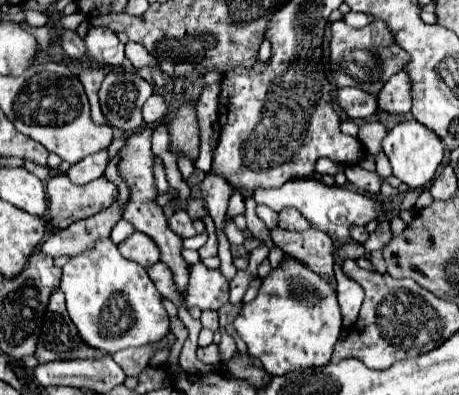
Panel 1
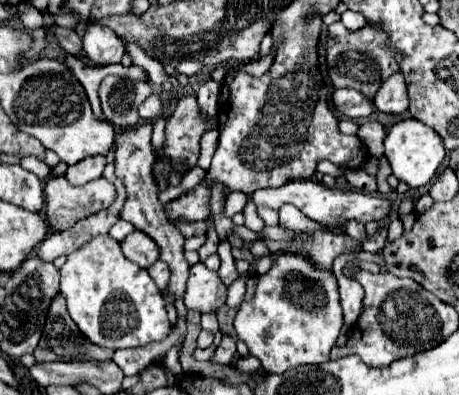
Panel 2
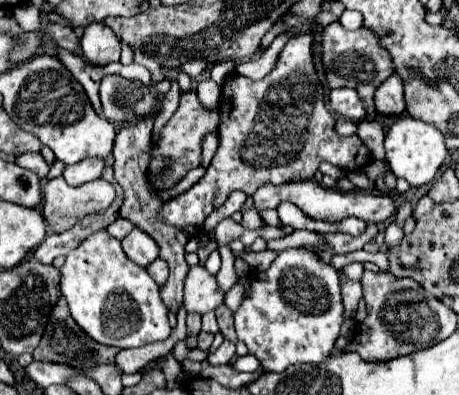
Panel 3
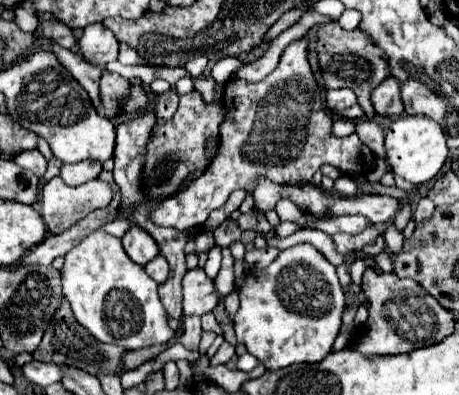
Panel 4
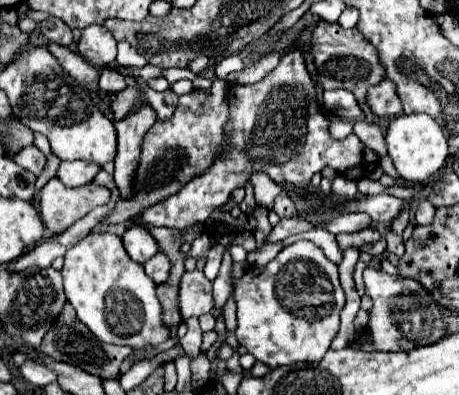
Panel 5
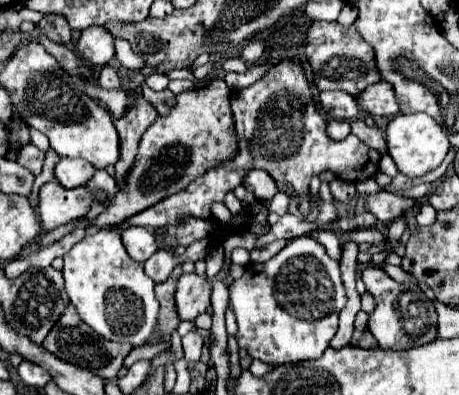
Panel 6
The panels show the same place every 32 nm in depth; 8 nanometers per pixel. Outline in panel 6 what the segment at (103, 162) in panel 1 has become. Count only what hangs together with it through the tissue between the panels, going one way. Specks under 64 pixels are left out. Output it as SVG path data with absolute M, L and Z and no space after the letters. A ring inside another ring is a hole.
M60 160L56 166L56 180L66 188L78 188L84 186L94 172L96 168L86 160Z

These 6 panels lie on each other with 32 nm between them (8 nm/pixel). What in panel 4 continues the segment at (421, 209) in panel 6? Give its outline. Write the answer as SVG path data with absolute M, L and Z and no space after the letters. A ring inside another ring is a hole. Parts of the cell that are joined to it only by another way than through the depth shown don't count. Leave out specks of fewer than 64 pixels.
M426 196L426 198L420 198L420 202L418 202L416 210L414 210L414 220L416 220L416 222L422 222L422 220L430 218L432 212L434 212L434 204L432 204L432 200L430 200L428 196Z

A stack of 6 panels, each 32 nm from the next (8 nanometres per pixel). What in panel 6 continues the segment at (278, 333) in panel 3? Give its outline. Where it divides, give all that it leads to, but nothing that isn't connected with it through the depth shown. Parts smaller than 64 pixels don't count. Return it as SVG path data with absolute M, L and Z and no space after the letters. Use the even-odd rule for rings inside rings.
M300 236L288 242L280 254L268 260L268 264L248 264L244 276L230 284L230 304L238 320L238 346L246 348L256 360L280 366L300 360L316 360L324 354L338 330L338 314L346 306L346 292L340 280L338 262L332 260L316 240Z

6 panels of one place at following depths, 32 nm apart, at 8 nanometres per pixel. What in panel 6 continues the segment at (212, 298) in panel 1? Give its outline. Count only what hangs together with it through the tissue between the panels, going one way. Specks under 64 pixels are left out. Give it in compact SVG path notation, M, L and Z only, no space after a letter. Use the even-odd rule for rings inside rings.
M196 272L182 274L176 288L176 308L180 320L194 320L204 314L210 308L210 294L212 286L204 276Z

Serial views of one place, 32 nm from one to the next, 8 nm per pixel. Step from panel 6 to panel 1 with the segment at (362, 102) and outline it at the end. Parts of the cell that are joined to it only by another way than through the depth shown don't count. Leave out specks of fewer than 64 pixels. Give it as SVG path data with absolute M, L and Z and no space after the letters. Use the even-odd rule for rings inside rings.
M402 70L398 74L394 74L384 88L378 94L378 102L380 102L380 110L384 112L392 112L392 114L406 114L412 108L412 96L410 96L410 76Z

